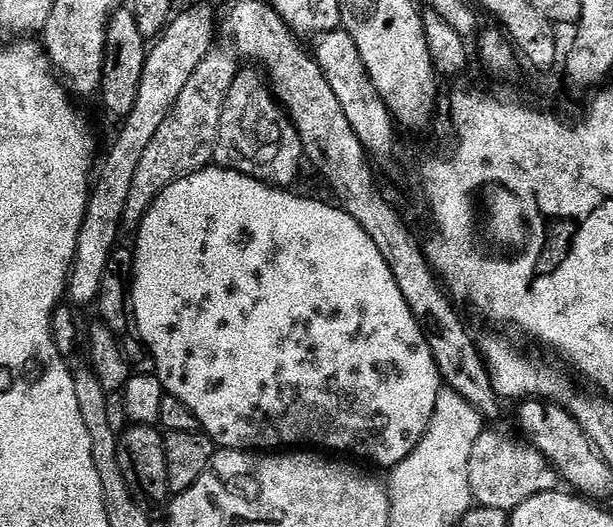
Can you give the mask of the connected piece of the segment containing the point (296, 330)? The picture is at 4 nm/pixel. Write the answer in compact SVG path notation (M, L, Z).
M217 167L201 169L164 187L138 222L138 242L132 245L132 296L138 335L154 361L154 373L163 389L169 396L180 399L180 403L196 415L201 432L207 433L215 446L247 451L290 451L295 447L309 447L330 455L351 453L389 471L412 455L416 443L420 443L428 429L432 411L436 409L436 395L444 388L442 376L432 359L428 341L420 331L420 323L416 323L416 315L412 315L412 307L408 307L404 295L400 295L400 287L396 287L396 279L392 279L392 271L388 263L384 263L384 255L380 255L368 231L337 204L325 205L322 201L297 197L290 192L294 191L265 185L248 175Z

